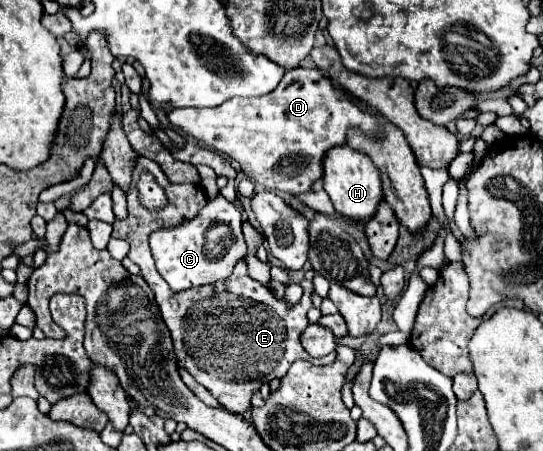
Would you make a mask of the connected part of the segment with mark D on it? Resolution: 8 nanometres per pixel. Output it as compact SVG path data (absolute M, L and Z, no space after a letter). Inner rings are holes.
M291 68L285 72L285 78L279 86L261 98L233 98L223 102L217 108L177 108L167 114L167 120L181 128L185 134L203 142L205 146L223 152L239 162L243 174L251 180L259 182L267 190L281 190L289 194L309 192L313 182L321 180L323 174L323 156L329 148L337 144L345 144L345 136L349 128L361 128L365 134L375 134L377 118L361 112L361 108L347 98L347 94L331 84L331 80L317 68Z

